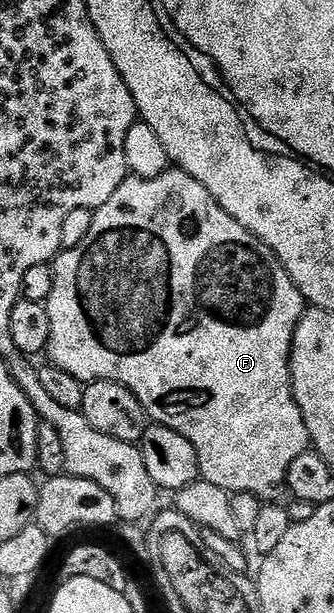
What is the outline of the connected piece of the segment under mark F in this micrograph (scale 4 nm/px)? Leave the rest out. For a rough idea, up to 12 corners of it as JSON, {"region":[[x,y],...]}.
{"region":[[185,171],[52,264],[49,362],[270,501],[292,277]]}

